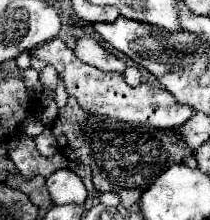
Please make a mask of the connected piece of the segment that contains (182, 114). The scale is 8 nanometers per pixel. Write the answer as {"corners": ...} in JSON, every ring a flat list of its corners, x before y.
{"corners":[[54,38,50,42,34,47,30,50,30,53,62,72,68,94,74,96,78,100,78,104,90,114,108,116,108,118,124,120,124,122,148,124,148,126,154,126,154,128,178,128,194,114,194,110,190,106,178,104,174,100,174,96,170,96,170,92,166,92,158,86,140,84,140,86,132,88,132,86,126,84,124,76,118,74,118,72,100,72,98,68,92,68,92,66,88,66,80,60,76,62,74,52,60,38]]}

